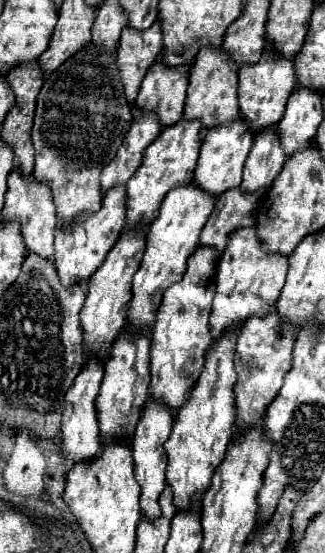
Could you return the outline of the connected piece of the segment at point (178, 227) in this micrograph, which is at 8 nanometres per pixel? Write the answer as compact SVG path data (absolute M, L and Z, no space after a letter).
M194 181L186 185L174 187L162 201L156 219L148 225L146 231L146 251L142 257L142 265L132 281L132 301L128 309L128 325L142 327L154 325L158 303L162 301L162 291L176 283L186 269L186 259L198 247L198 235L206 225L210 213L214 211L216 199L214 195L200 189Z

